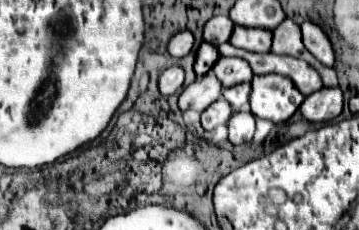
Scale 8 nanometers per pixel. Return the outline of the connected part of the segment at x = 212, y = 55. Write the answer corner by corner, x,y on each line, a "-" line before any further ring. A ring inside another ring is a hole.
203,41
199,51
197,51
197,59
195,59
195,73
197,73
197,77
205,75
217,63
217,59
219,59
217,47

